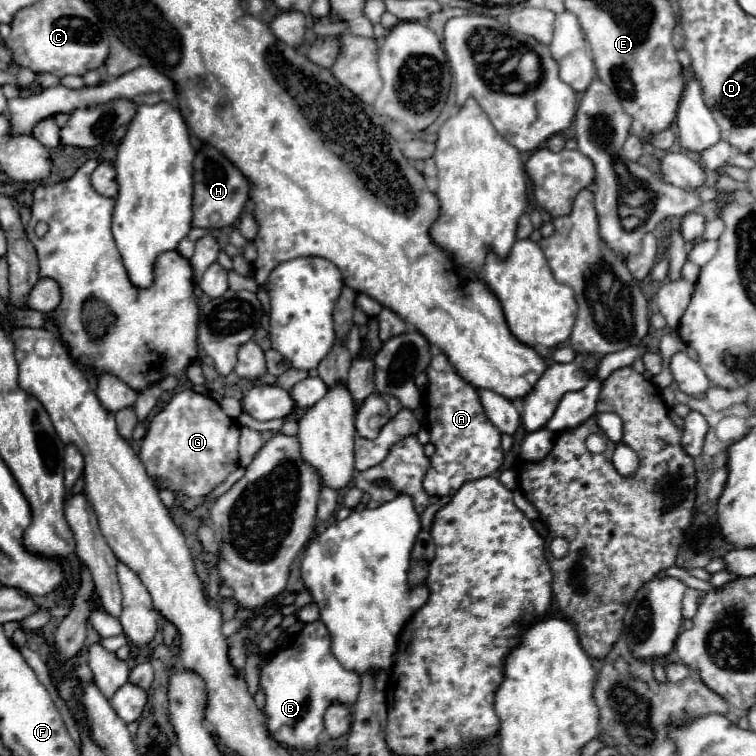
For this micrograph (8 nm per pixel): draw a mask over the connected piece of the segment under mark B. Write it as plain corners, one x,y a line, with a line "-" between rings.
322,621
314,623
314,635
302,633
300,645
276,651
262,669
260,687
266,693
266,715
270,735
288,747
312,751
318,747
318,735
324,731
322,717
334,701
354,703
360,693
360,675
344,669
330,649
330,633

